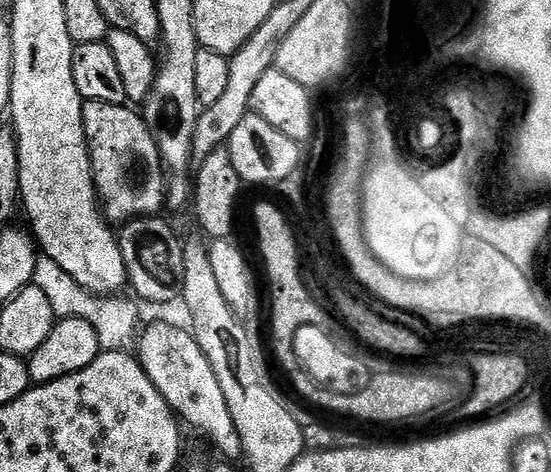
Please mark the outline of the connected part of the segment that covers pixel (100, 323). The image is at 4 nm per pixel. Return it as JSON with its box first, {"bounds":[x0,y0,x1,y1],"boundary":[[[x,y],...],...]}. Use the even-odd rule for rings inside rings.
{"bounds":[32,255,140,351],"boundary":[[[39,255],[36,259],[35,276],[32,284],[42,289],[46,293],[46,298],[50,306],[54,308],[56,316],[61,318],[80,318],[86,320],[95,331],[101,349],[131,351],[136,342],[136,332],[138,330],[138,318],[140,310],[135,301],[122,300],[123,298],[114,296],[109,301],[92,294],[87,287],[78,284],[76,280],[54,260],[45,255]],[[106,302],[110,302],[110,305]]]}

